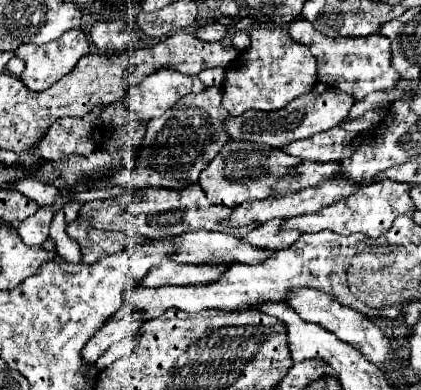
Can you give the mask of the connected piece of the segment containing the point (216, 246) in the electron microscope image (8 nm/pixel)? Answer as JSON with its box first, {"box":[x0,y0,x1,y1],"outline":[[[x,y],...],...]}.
{"box":[173,229,275,265],"outline":[[[205,229],[183,233],[179,237],[173,237],[173,241],[179,241],[179,253],[175,253],[173,261],[195,263],[195,265],[207,263],[209,259],[231,259],[247,265],[259,265],[275,253],[245,243],[239,237],[225,233],[211,233]]]}

